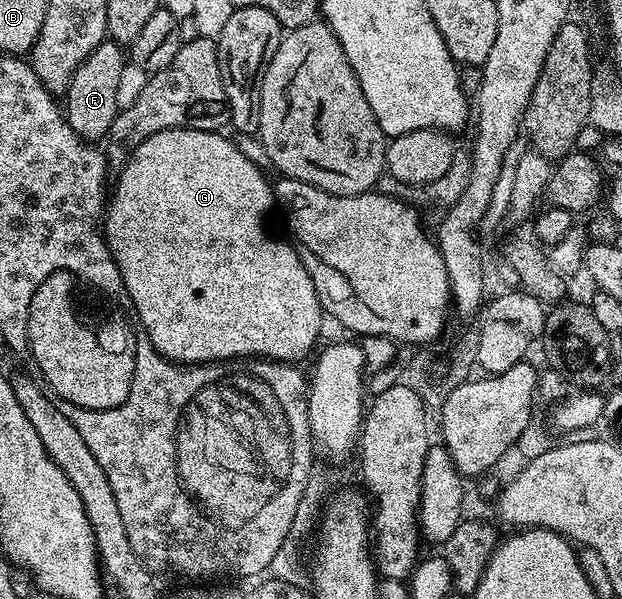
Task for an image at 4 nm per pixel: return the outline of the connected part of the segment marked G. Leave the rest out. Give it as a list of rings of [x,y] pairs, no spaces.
[[[180,128],[177,130],[166,130],[165,132],[157,132],[153,136],[149,136],[149,140],[145,140],[145,144],[141,144],[135,148],[132,152],[131,158],[125,164],[125,168],[118,171],[117,177],[119,178],[113,182],[113,193],[109,198],[109,205],[105,210],[105,237],[107,239],[107,247],[111,253],[111,258],[117,264],[117,268],[121,272],[121,280],[125,284],[127,289],[126,297],[131,298],[131,306],[139,313],[139,322],[141,325],[142,333],[149,336],[149,340],[153,344],[153,348],[163,358],[168,358],[170,362],[177,362],[180,364],[202,364],[205,362],[229,362],[232,360],[270,360],[273,362],[290,362],[292,364],[302,363],[302,358],[310,352],[311,349],[316,349],[315,341],[319,338],[319,333],[323,330],[323,318],[325,319],[325,311],[323,304],[320,302],[317,296],[317,288],[313,284],[313,280],[309,276],[309,272],[305,268],[303,261],[299,259],[299,251],[295,249],[294,245],[290,241],[282,242],[279,238],[274,238],[273,235],[267,231],[267,213],[270,212],[271,206],[276,205],[275,191],[272,183],[267,183],[265,175],[259,171],[259,166],[242,150],[239,146],[234,146],[229,139],[226,138],[226,133],[216,132],[213,130],[188,130],[186,128]]]

